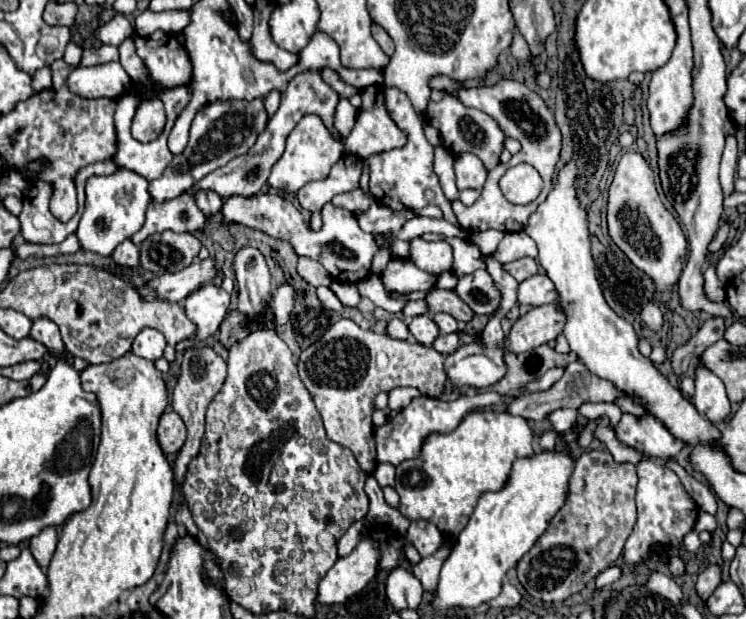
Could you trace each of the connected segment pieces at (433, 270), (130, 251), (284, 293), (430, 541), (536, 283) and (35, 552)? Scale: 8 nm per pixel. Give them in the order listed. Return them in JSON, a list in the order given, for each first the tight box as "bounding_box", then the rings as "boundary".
[{"bounding_box":[410,238,452,274],"boundary":[[[416,238],[410,242],[410,260],[430,274],[442,274],[452,268],[452,248],[446,240],[426,242]]]},{"bounding_box":[112,240,140,268],"boundary":[[[124,240],[124,242],[114,250],[112,258],[114,258],[114,262],[120,264],[120,266],[130,266],[130,268],[134,268],[134,266],[140,264],[140,250],[138,250],[138,246],[136,246],[132,240]]]},{"bounding_box":[270,284,294,324],"boundary":[[[290,284],[280,286],[270,300],[270,308],[274,310],[274,322],[284,324],[288,320],[288,314],[294,306],[294,288]]]},{"bounding_box":[406,520,444,558],"boundary":[[[428,520],[410,522],[410,528],[406,532],[406,542],[412,544],[420,552],[422,558],[434,554],[440,548],[442,540],[444,540],[442,532],[436,528],[436,524]]]},{"bounding_box":[518,274,556,306],"boundary":[[[536,274],[536,276],[520,282],[520,290],[518,290],[520,304],[542,306],[542,304],[550,304],[554,300],[556,300],[556,286],[552,284],[552,280],[548,280],[548,276]]]},{"bounding_box":[30,528,58,570],"boundary":[[[44,528],[38,536],[34,536],[30,540],[30,552],[42,570],[48,568],[50,558],[56,550],[56,542],[58,542],[58,534],[54,528]]]}]

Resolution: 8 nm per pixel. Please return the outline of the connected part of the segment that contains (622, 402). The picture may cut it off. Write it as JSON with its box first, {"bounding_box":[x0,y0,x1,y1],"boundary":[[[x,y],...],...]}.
{"bounding_box":[616,398,646,416],"boundary":[[[620,398],[620,400],[616,400],[616,404],[622,408],[622,412],[626,412],[626,414],[634,414],[634,416],[642,416],[642,414],[646,414],[636,402],[632,402],[632,400],[628,400],[628,398]]]}

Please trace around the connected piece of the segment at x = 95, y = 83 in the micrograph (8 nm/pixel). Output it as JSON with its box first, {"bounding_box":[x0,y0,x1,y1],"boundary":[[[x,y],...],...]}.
{"bounding_box":[66,62,132,98],"boundary":[[[104,62],[90,68],[74,68],[66,86],[80,98],[118,98],[124,92],[130,92],[132,80],[120,62]]]}

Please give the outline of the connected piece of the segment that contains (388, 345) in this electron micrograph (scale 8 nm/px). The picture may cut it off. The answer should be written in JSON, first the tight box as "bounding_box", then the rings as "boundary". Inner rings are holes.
{"bounding_box":[298,318,446,474],"boundary":[[[342,318],[326,336],[302,350],[298,374],[312,394],[312,400],[324,420],[326,434],[332,442],[346,446],[354,452],[360,468],[368,474],[376,468],[376,448],[372,430],[372,400],[378,392],[388,392],[398,386],[414,386],[426,396],[438,398],[444,392],[446,372],[444,356],[432,346],[410,344],[406,340],[388,338],[362,330],[354,320]]]}

